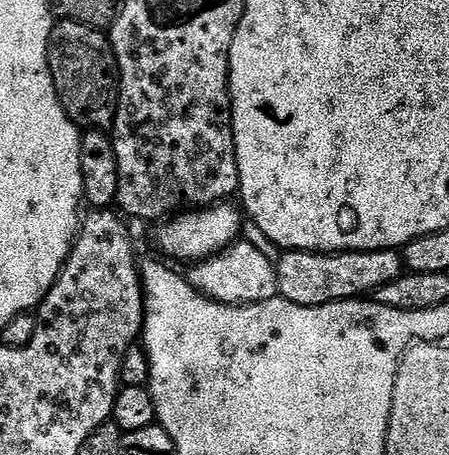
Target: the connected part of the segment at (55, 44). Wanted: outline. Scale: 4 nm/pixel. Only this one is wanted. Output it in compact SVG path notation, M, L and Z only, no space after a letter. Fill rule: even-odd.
M57 20L48 40L48 66L54 79L54 87L68 118L81 130L111 130L116 109L120 106L120 73L116 70L116 56L111 40L101 30L92 29L77 21Z

